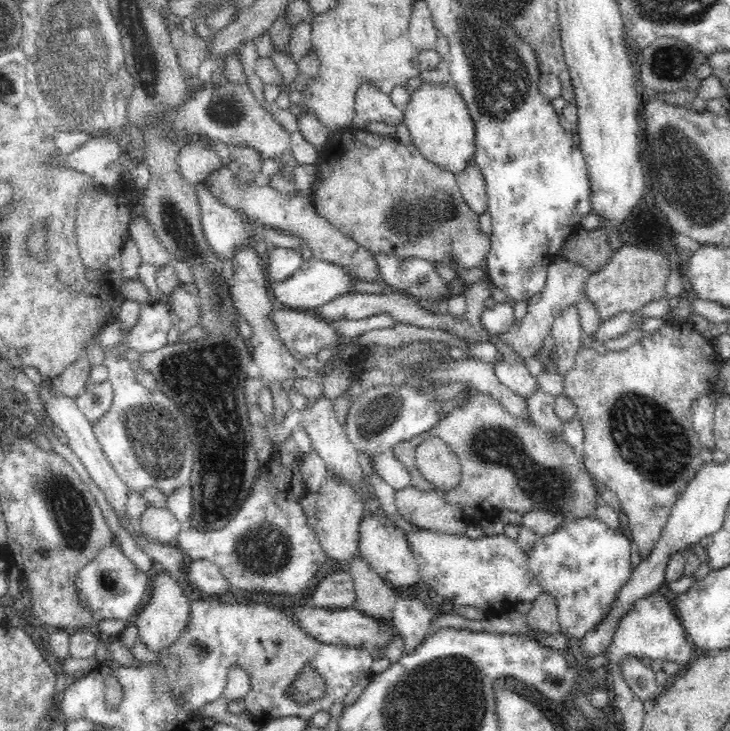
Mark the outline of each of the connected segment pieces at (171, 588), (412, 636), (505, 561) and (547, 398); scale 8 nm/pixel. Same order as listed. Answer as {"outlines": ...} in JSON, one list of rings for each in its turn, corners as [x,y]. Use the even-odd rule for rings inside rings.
{"outlines":[[[[164,569],[158,570],[152,576],[152,594],[144,610],[136,616],[136,626],[138,627],[139,640],[143,642],[150,651],[157,653],[163,646],[170,645],[172,641],[183,631],[187,623],[191,609],[190,601],[184,594],[182,584],[175,580]]],[[[397,596],[393,608],[392,624],[403,638],[403,645],[399,647],[403,653],[412,652],[420,646],[431,633],[432,615],[420,598],[413,596]]],[[[415,527],[405,535],[419,566],[420,580],[452,605],[472,606],[483,611],[507,609],[523,601],[532,603],[538,595],[544,594],[527,566],[527,555],[505,533],[473,539]]],[[[538,383],[538,390],[526,398],[528,415],[536,425],[538,425],[549,436],[559,436],[563,438],[563,420],[554,413],[555,397],[548,394]]]]}

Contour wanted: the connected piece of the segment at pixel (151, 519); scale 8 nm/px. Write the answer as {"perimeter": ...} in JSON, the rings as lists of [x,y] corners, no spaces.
{"perimeter":[[[149,507],[140,516],[142,532],[162,544],[173,544],[184,527],[167,509]]]}

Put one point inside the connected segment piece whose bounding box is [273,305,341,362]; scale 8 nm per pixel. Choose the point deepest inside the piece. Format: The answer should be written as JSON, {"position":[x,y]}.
{"position":[304,334]}

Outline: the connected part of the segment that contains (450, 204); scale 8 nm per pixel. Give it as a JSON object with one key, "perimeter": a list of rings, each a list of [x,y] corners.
{"perimeter":[[[352,126],[342,132],[331,132],[320,154],[310,197],[315,215],[373,254],[420,258],[442,265],[448,265],[448,260],[454,258],[461,269],[470,270],[480,268],[491,250],[491,236],[482,232],[479,216],[464,200],[457,173],[440,168],[426,159],[414,143],[402,144],[398,138],[372,134],[366,129],[352,130]]]}

